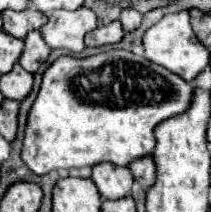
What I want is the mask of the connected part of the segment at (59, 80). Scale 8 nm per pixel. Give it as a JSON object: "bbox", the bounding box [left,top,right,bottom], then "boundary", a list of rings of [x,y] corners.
{"bbox":[20,49,194,175],"boundary":[[[108,49],[90,57],[62,55],[42,75],[38,97],[28,111],[20,157],[36,175],[46,175],[54,169],[96,165],[102,161],[128,165],[134,159],[152,153],[156,145],[154,127],[160,121],[186,111],[192,91],[194,87],[182,77],[124,49]]]}

